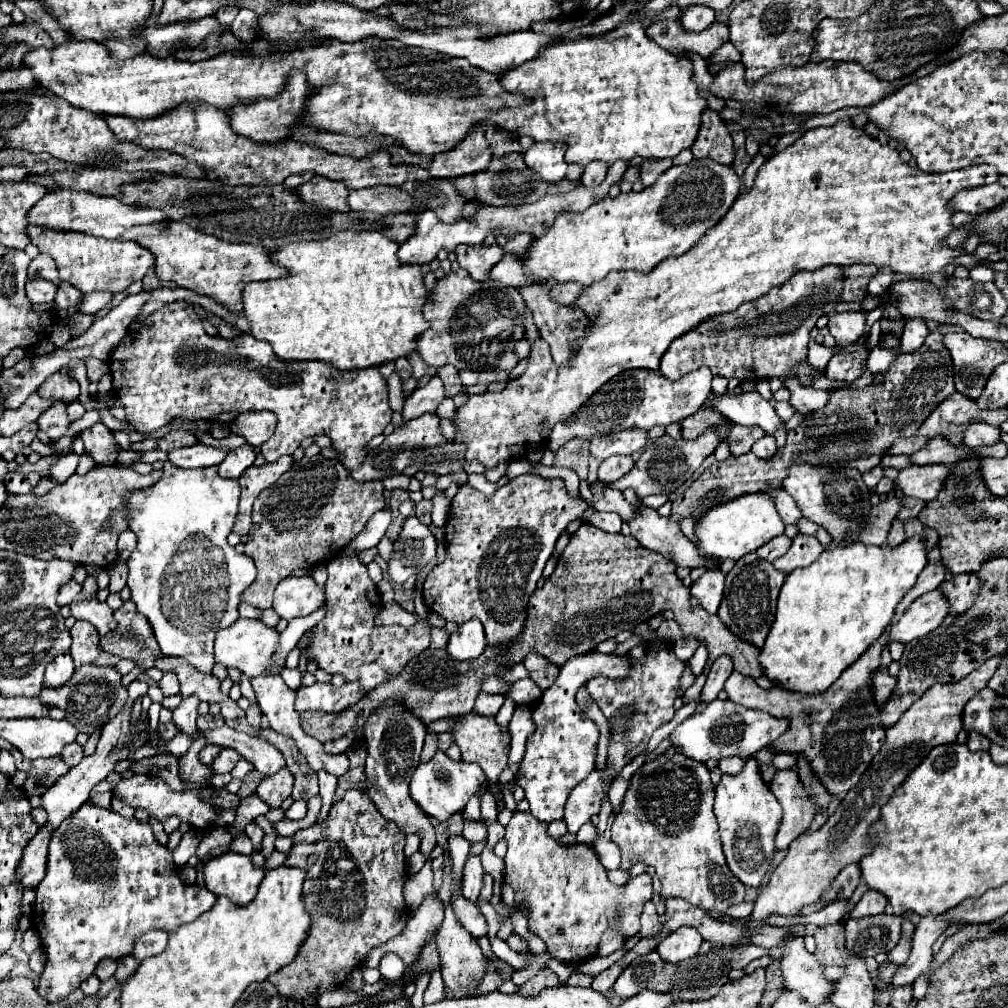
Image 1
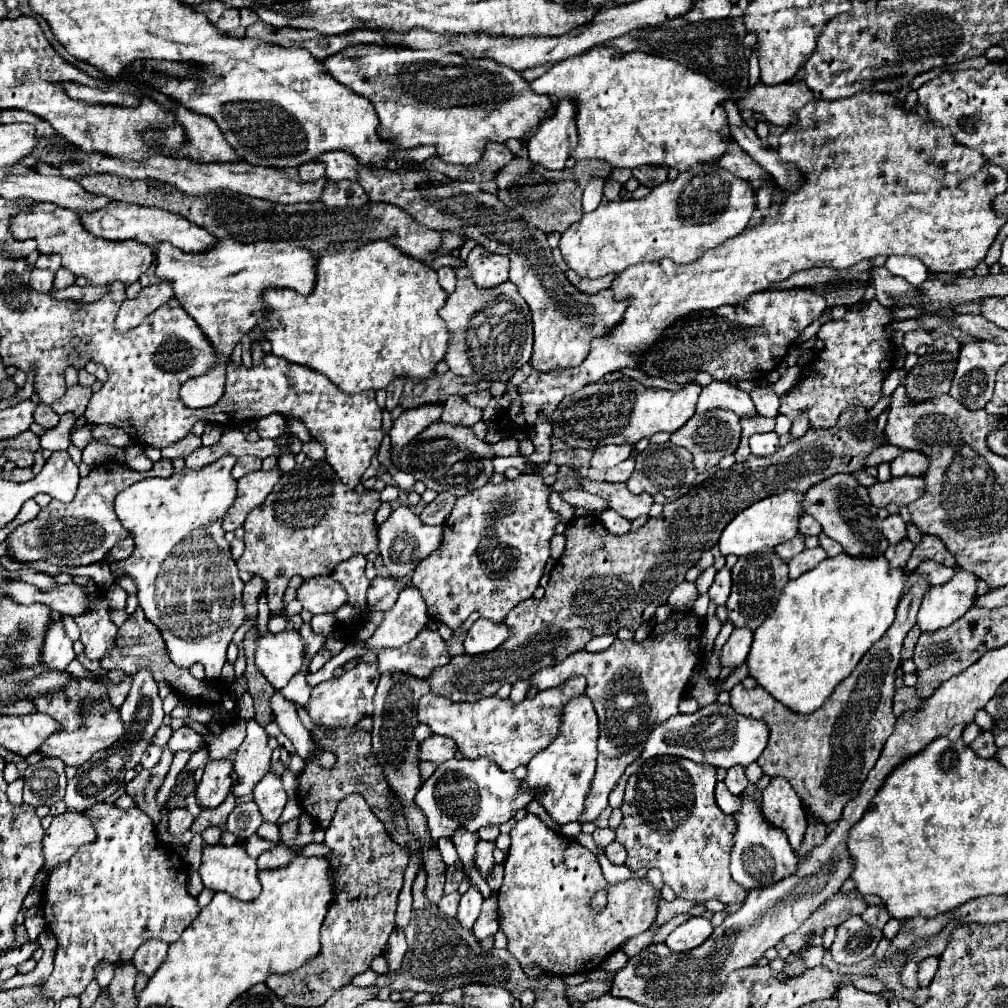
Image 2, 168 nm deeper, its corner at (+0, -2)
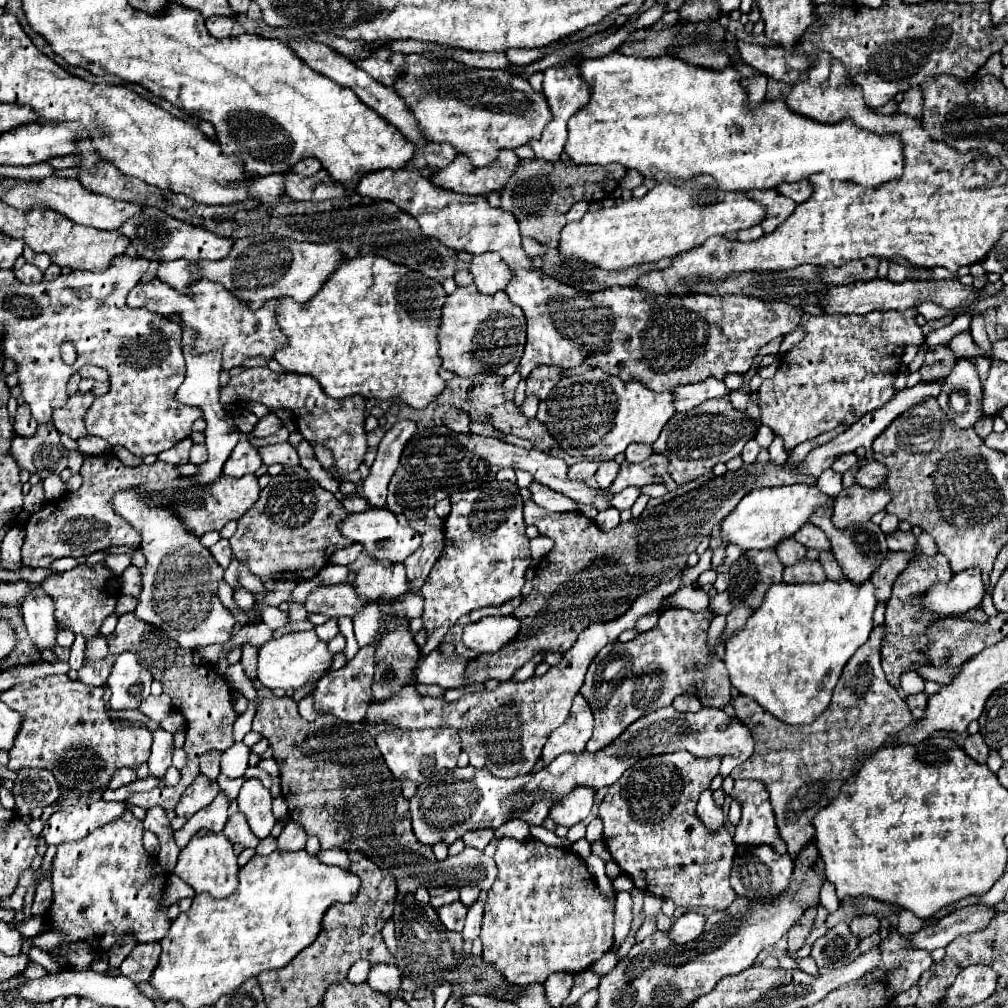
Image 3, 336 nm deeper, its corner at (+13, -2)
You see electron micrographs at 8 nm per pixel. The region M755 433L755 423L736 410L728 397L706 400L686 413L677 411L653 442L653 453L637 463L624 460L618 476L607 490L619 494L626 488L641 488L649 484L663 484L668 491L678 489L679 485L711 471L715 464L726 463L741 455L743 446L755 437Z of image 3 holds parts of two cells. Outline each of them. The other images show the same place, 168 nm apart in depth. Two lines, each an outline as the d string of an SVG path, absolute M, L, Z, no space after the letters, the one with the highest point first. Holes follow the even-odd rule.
M728 397L706 400L686 413L676 412L653 442L653 453L666 456L671 478L680 486L702 477L715 464L741 455L743 446L755 437L755 423L736 410Z
M652 453L641 462L632 463L624 460L618 476L607 490L619 494L626 488L641 488L649 484L663 484L668 491L674 490L674 488L678 489L679 484L676 484L671 478L669 461L666 456Z

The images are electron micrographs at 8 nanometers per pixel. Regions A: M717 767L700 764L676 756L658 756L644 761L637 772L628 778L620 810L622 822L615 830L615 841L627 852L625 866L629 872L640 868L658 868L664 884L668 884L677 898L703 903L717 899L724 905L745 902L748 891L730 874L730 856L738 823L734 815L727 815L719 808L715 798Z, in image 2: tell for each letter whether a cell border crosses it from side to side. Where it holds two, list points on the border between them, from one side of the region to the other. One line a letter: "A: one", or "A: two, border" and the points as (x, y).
A: one

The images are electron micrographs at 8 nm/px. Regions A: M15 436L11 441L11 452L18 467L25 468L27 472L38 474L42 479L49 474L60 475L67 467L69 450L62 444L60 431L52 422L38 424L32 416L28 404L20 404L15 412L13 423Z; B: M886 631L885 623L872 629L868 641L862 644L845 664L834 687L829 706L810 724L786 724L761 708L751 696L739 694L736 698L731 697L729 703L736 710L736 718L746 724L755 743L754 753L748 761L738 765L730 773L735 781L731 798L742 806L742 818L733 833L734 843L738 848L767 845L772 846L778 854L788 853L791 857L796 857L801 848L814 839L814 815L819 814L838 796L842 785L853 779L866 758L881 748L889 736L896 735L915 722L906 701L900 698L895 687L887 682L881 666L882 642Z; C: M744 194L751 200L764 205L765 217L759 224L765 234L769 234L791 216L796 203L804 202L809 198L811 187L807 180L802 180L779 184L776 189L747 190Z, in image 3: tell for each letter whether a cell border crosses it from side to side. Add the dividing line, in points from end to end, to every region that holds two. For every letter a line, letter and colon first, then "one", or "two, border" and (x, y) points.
A: two, border (39, 424), (33, 434), (26, 436), (15, 435)
B: two, border (735, 781), (739, 778), (754, 778), (765, 785), (778, 835), (786, 844), (787, 852)
C: two, border (775, 190), (786, 195), (797, 202)

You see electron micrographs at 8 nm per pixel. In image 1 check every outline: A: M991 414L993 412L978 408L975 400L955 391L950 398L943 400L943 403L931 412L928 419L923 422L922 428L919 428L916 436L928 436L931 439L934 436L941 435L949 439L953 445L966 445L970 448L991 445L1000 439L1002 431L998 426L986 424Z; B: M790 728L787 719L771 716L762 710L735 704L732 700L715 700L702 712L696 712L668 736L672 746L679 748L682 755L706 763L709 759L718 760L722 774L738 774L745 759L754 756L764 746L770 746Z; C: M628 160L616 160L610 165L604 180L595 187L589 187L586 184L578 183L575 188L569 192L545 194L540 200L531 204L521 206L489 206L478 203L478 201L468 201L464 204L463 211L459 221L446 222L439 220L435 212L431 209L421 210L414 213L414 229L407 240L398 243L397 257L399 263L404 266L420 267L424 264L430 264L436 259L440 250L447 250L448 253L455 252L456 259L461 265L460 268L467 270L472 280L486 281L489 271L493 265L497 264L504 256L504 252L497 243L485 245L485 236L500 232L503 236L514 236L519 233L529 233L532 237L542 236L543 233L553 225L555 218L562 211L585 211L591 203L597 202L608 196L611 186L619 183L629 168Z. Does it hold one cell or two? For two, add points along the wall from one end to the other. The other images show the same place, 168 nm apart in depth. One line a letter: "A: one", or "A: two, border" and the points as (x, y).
A: two, border (985, 422), (973, 421), (966, 427), (962, 436), (964, 444)
B: two, border (745, 758), (739, 755), (732, 755), (721, 757), (718, 760)
C: two, border (483, 244), (460, 244), (454, 250)

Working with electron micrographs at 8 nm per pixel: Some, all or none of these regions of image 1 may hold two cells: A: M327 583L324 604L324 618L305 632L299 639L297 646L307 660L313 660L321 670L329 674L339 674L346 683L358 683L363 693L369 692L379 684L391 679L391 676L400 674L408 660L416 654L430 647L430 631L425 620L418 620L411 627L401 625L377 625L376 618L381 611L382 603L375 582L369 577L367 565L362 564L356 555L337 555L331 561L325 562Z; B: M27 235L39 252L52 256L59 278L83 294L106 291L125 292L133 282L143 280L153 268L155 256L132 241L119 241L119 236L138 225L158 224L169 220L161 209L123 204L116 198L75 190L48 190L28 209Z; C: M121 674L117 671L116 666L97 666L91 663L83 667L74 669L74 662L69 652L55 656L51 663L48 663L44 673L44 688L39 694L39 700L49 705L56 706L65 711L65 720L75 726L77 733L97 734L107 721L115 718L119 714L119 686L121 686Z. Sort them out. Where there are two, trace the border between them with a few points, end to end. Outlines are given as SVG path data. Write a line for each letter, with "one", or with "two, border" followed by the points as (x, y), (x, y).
A: one
B: two, border (28, 225), (35, 224), (64, 231), (81, 231), (98, 237), (117, 239)
C: two, border (75, 669), (70, 680), (64, 686), (52, 689), (44, 688)

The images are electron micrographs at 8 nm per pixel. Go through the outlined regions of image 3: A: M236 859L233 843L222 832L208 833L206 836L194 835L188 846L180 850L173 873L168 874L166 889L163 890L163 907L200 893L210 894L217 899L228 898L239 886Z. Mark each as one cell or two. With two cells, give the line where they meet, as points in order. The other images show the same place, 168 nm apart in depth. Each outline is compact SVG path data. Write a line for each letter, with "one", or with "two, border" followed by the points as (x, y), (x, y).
A: two, border (173, 874), (176, 874), (185, 881), (195, 893)

